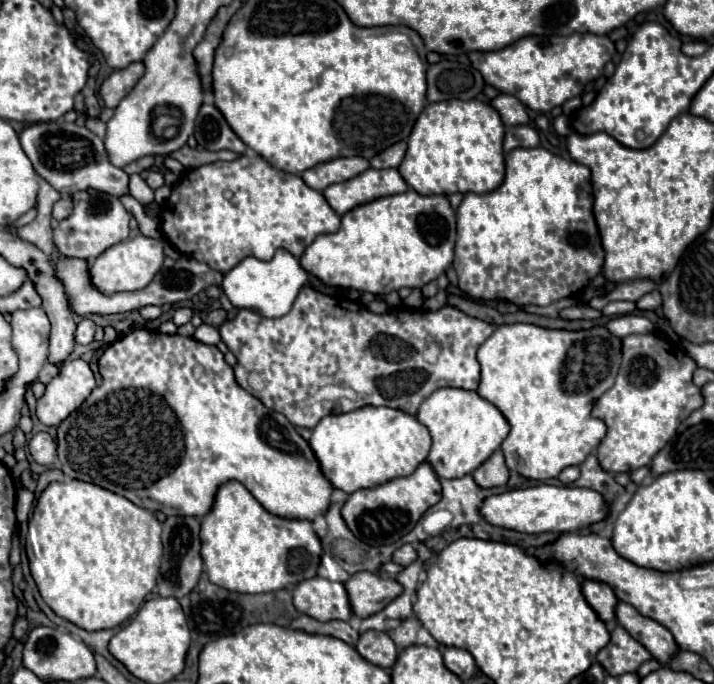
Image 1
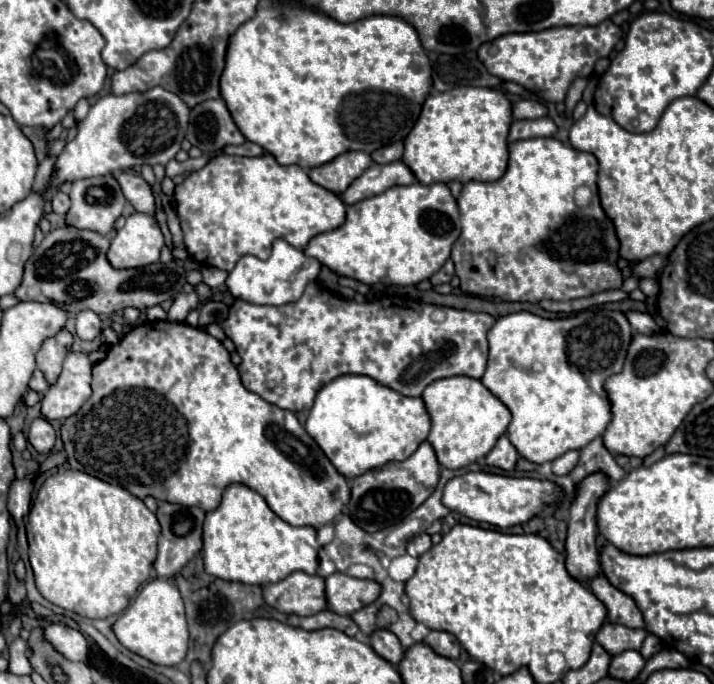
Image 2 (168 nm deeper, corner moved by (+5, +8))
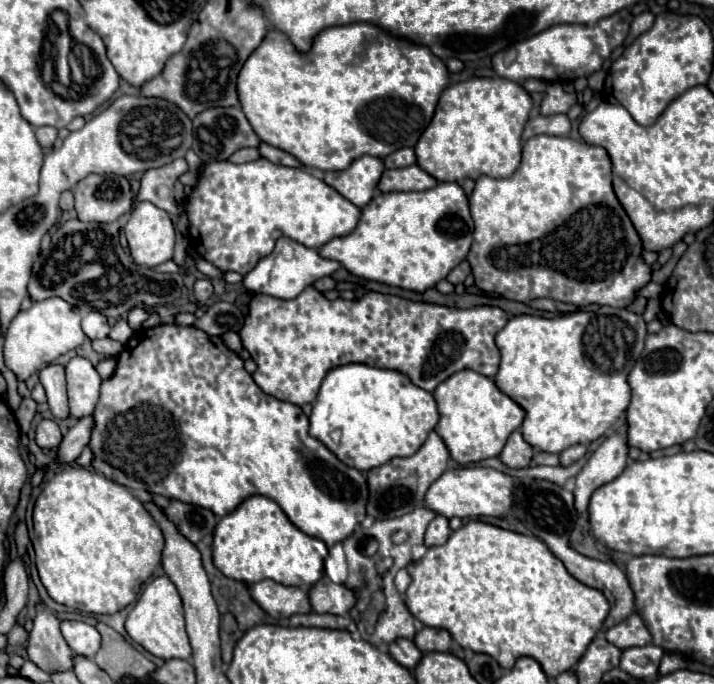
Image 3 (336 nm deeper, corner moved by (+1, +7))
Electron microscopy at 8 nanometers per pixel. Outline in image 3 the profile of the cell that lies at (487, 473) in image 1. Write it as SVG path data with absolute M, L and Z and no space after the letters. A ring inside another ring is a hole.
M515 430L511 434L511 438L507 440L507 444L505 444L503 452L499 454L499 458L509 468L525 468L525 466L529 466L529 462L533 458L533 452L535 452L533 446L523 440L521 430Z

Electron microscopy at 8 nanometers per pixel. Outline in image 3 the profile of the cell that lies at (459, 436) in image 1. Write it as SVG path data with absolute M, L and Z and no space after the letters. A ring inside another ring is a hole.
M461 370L453 374L435 388L433 396L441 414L435 432L443 436L443 442L447 444L451 458L459 464L499 456L509 434L517 430L525 418L525 410L507 394L503 394L495 386L493 378L473 370Z

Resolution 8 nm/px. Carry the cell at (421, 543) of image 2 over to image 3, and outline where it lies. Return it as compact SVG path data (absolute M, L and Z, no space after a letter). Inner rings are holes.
M435 516L435 520L429 524L425 532L425 546L435 546L435 544L445 544L451 534L449 520L445 516Z

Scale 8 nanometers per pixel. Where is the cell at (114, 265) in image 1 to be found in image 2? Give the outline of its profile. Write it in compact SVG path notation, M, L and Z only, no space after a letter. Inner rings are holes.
M133 213L127 217L125 227L113 233L107 259L115 269L145 267L159 261L163 243L163 233L155 217Z

